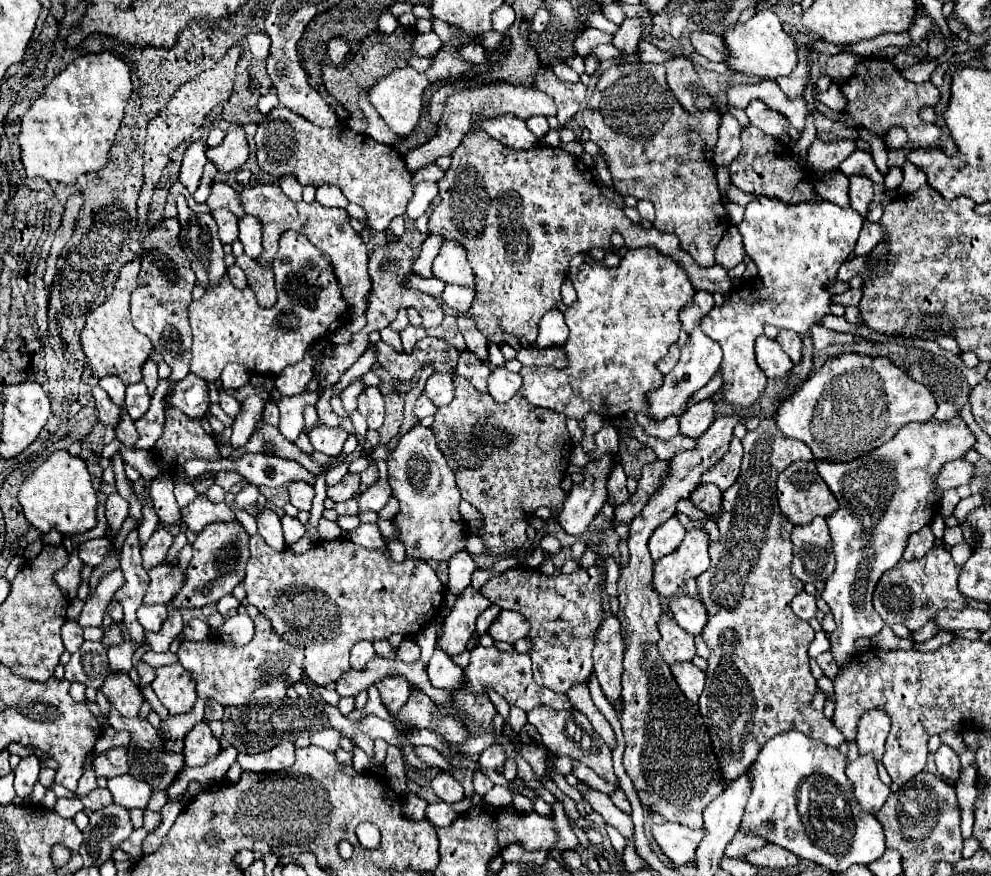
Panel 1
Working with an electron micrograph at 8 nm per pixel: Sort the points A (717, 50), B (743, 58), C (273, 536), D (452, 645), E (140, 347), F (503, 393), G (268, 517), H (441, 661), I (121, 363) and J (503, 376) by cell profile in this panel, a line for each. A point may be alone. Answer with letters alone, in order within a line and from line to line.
A
B
C G
D
E I
F J
H

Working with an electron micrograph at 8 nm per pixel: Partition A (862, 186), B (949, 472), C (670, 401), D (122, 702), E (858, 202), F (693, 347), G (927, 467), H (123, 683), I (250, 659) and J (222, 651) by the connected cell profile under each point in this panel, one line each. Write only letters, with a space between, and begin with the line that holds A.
A E
B
C F
D H
G
I J

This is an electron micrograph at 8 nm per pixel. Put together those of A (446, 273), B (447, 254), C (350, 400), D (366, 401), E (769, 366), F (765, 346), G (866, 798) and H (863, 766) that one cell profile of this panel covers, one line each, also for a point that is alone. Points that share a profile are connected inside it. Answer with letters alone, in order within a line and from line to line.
A B
C
D
E F
G H

